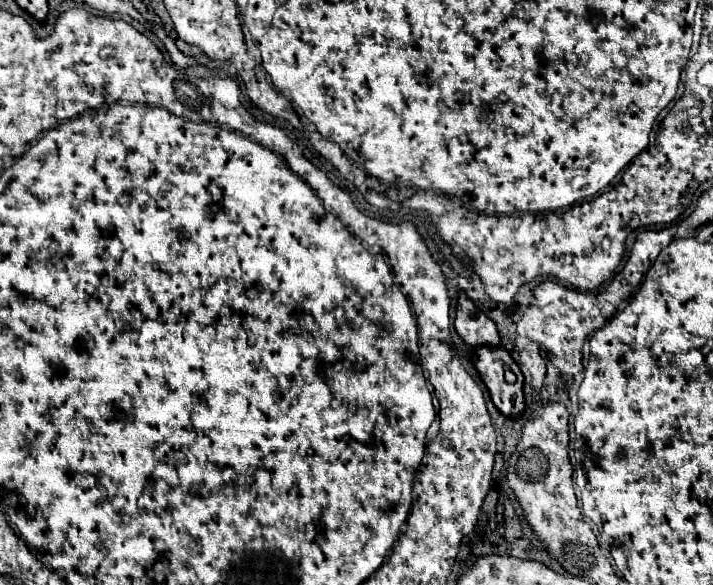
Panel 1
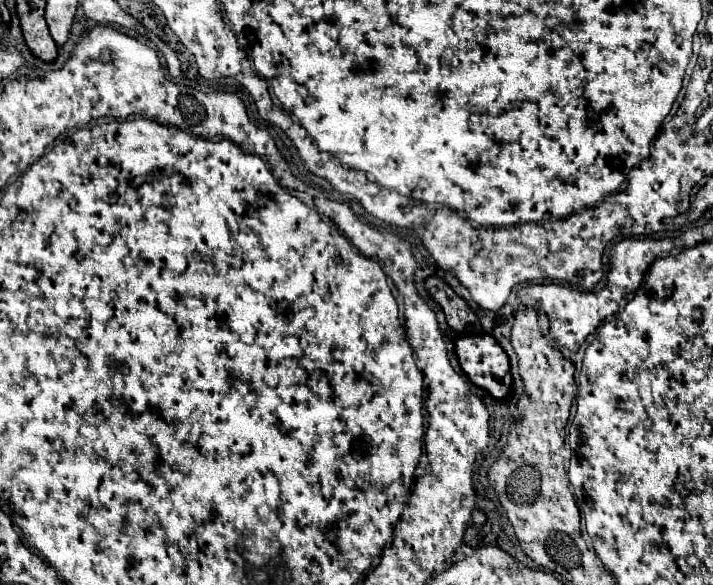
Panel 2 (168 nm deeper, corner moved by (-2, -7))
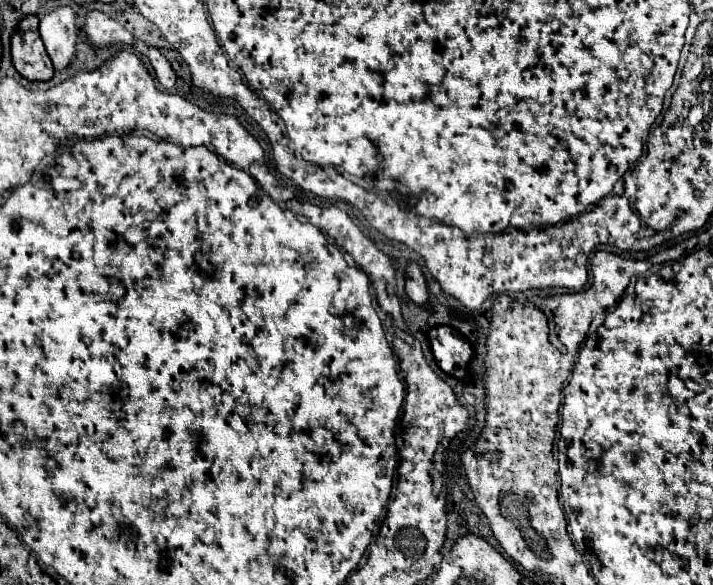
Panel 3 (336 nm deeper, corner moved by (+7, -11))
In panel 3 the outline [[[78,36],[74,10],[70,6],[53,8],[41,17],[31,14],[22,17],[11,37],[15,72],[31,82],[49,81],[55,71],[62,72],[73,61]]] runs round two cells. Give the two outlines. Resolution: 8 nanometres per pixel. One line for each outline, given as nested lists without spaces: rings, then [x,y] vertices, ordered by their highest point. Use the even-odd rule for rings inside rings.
[[[70,6],[53,8],[39,18],[39,32],[55,71],[62,72],[73,61],[77,47],[77,27]]]
[[[31,14],[22,17],[11,37],[11,59],[15,72],[31,82],[49,81],[55,74],[40,37],[39,18]]]

